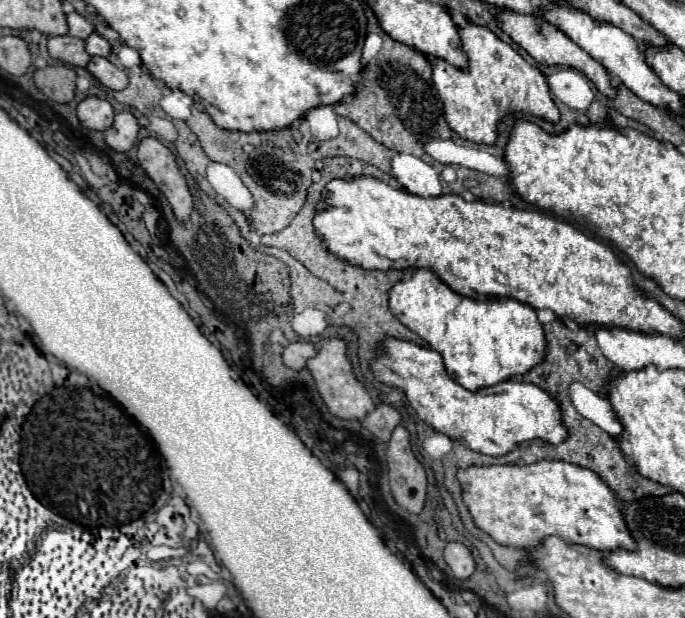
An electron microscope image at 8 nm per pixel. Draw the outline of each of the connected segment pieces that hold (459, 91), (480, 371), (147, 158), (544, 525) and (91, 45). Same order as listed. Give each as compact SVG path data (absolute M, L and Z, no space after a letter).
M468 22L466 28L460 28L460 38L462 38L462 48L470 60L468 70L458 70L444 60L436 60L436 64L432 66L432 72L434 72L432 78L434 78L438 96L444 104L444 116L446 116L446 122L452 128L452 132L456 132L460 138L474 142L474 144L494 144L498 140L498 126L502 124L502 120L516 112L522 112L528 116L538 116L546 122L560 120L558 108L550 96L550 86L546 84L546 76L536 66L526 62L512 46L508 46L506 42L496 38L496 34L492 34L488 28L476 26L472 22Z
M418 268L408 280L406 278L400 280L390 290L390 310L404 326L408 326L412 332L424 338L430 348L442 354L448 374L470 392L478 392L480 388L488 388L510 378L520 378L526 372L530 372L534 364L540 364L546 358L546 334L532 306L510 298L496 298L496 300L466 298L454 292L450 286L446 286L428 268Z
M144 138L138 144L138 162L156 186L166 194L176 218L180 222L188 220L192 212L192 196L182 176L174 154L156 138Z
M542 460L528 466L470 466L458 470L458 480L476 526L502 546L530 550L548 536L558 536L602 552L618 548L634 552L636 548L626 520L622 520L622 504L606 488L606 482L588 468L562 460Z
M90 34L88 36L88 40L86 40L86 52L90 54L90 56L110 56L112 54L112 44L106 40L106 38L102 38L100 34Z

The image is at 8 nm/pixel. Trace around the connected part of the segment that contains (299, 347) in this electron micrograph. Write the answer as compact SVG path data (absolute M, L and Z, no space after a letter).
M296 340L296 342L290 342L282 354L282 362L292 368L292 370L302 370L306 366L306 362L310 358L314 358L318 354L318 350L314 348L312 342L302 342L302 340Z

